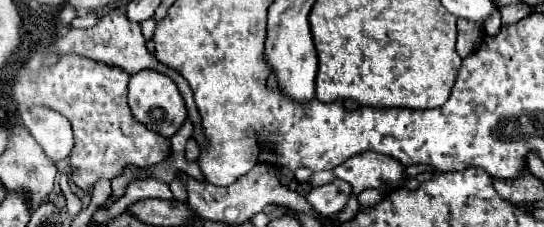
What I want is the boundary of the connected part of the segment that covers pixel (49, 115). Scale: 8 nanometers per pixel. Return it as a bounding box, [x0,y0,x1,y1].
[21,106,73,162]

